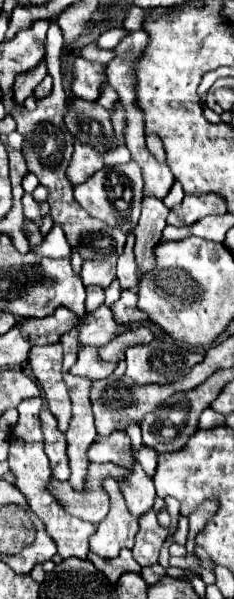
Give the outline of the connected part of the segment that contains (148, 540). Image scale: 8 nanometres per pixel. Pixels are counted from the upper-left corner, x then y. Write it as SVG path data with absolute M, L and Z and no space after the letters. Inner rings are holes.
M147 512L139 518L139 532L133 546L133 558L141 566L151 566L159 558L159 550L165 542L165 528L159 526L155 512Z

